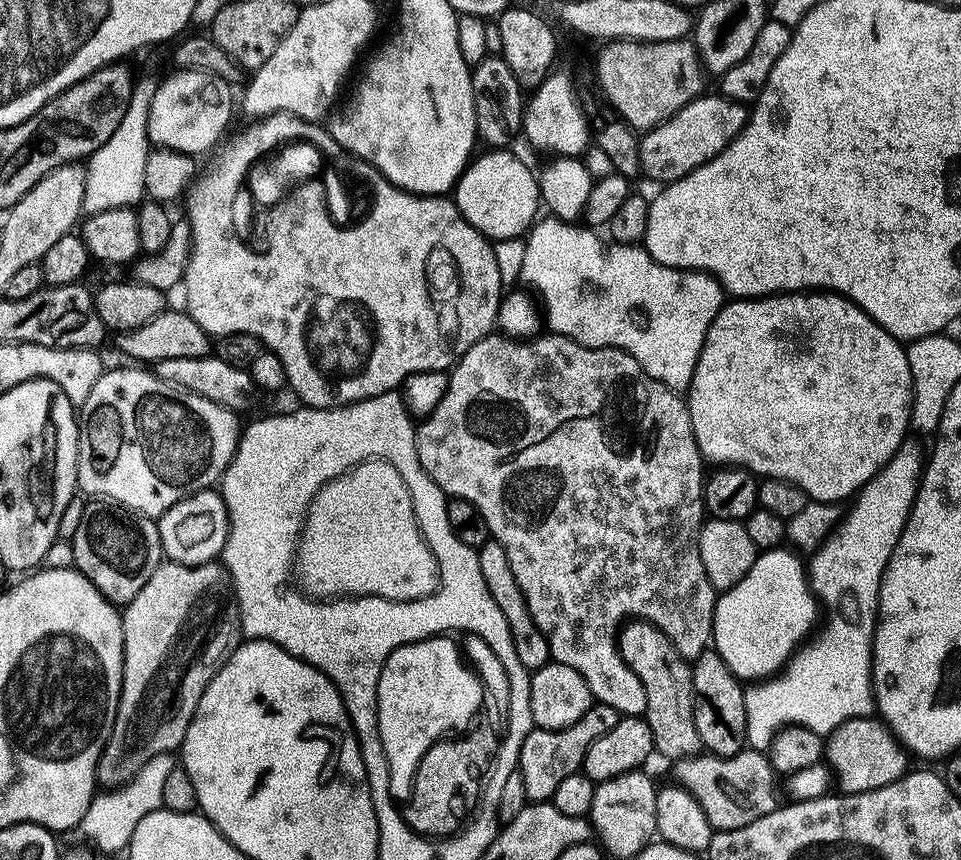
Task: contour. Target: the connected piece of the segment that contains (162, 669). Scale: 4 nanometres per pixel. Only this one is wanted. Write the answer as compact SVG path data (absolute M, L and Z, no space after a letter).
M171 562L161 564L160 569L154 574L154 578L150 578L150 582L146 582L146 587L142 589L142 594L138 594L138 598L134 598L131 604L123 609L122 615L124 618L124 685L122 686L122 698L120 699L120 709L116 715L116 725L112 731L112 737L102 754L100 765L96 771L99 787L104 790L123 788L147 764L154 762L154 758L172 756L183 749L186 734L194 722L196 711L210 686L210 682L214 682L216 675L228 665L230 658L240 649L242 637L244 636L244 628L240 624L240 610L234 603L232 575L220 562L203 564L193 568L185 564L173 564Z

